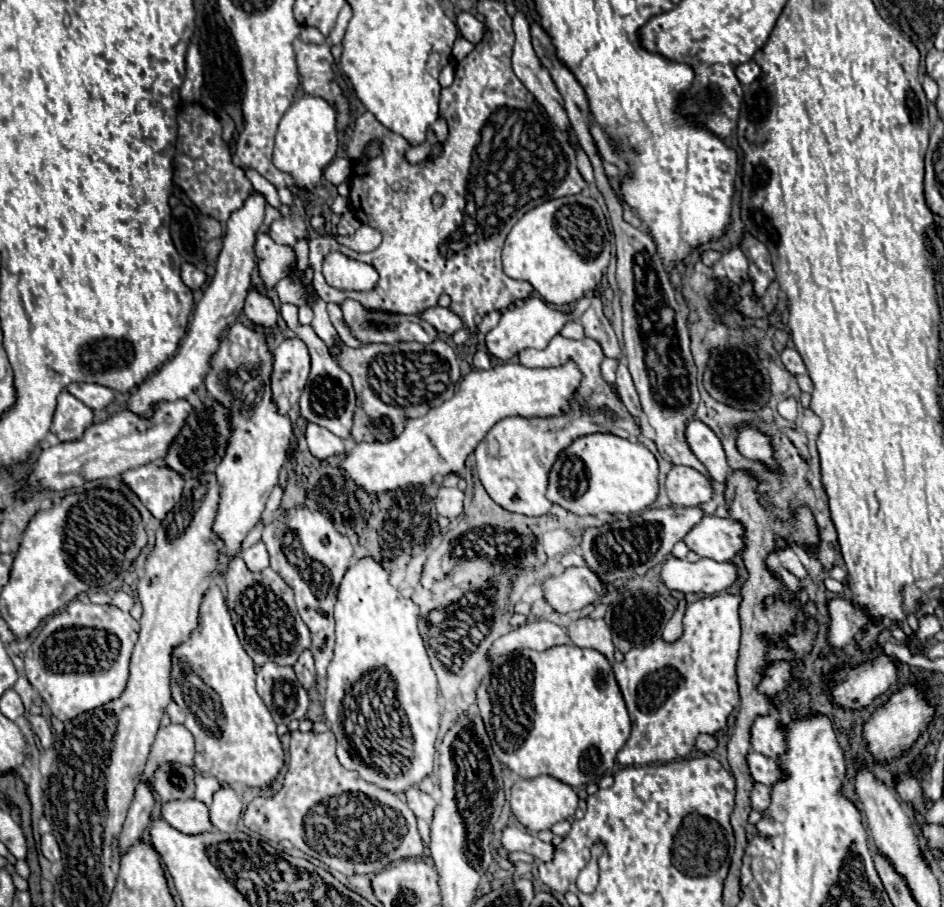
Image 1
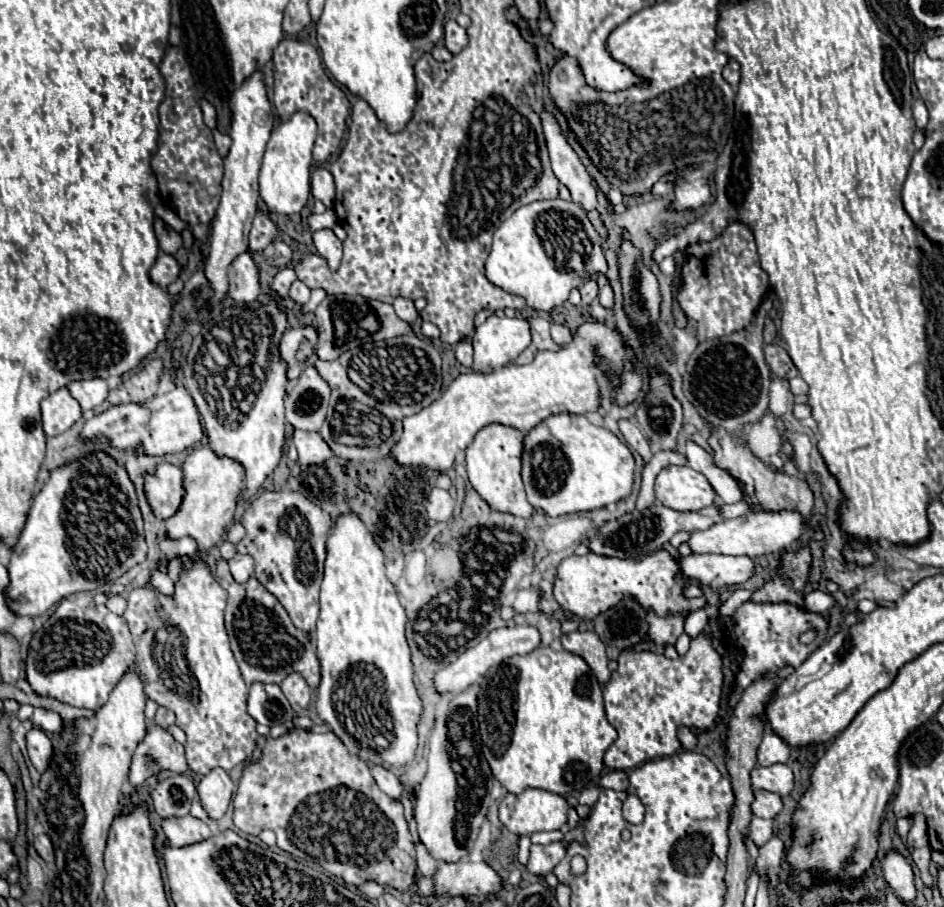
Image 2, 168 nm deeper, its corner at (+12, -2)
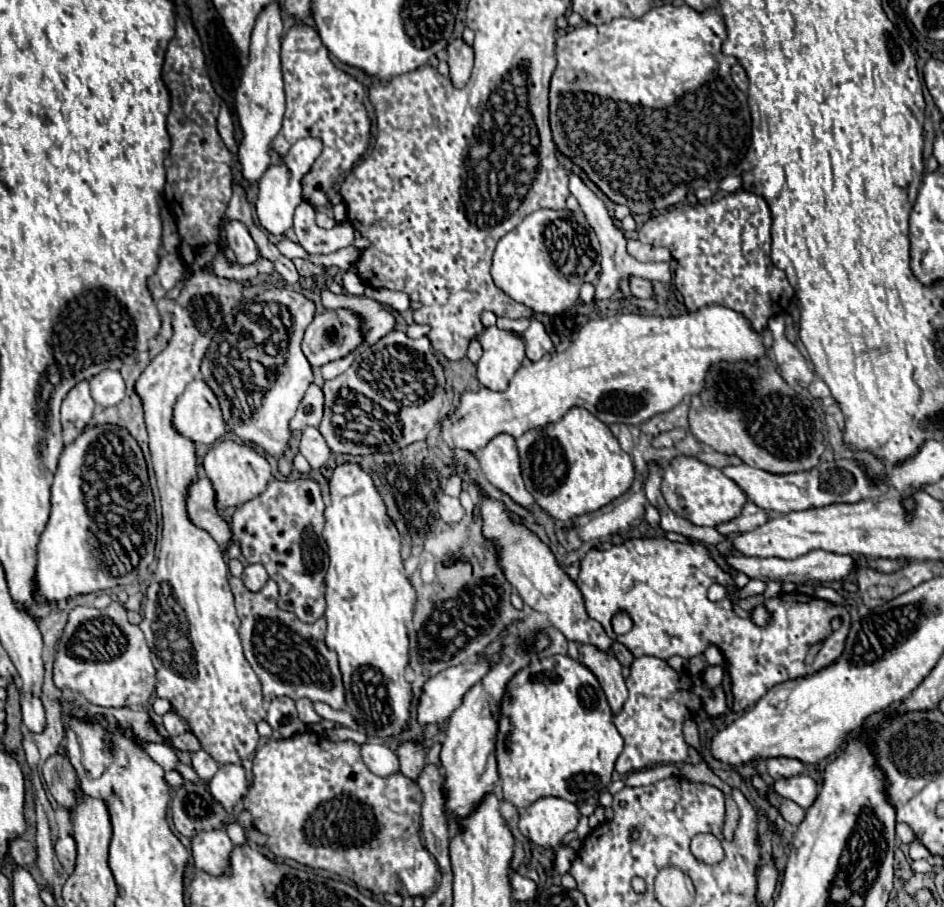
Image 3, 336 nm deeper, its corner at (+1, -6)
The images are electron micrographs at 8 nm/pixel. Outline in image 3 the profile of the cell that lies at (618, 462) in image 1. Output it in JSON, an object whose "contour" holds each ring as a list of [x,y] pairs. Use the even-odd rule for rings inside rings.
{"contour":[[[577,406],[559,422],[517,438],[517,448],[527,490],[555,520],[569,520],[607,506],[625,494],[635,478],[631,456],[623,452],[609,426]]]}

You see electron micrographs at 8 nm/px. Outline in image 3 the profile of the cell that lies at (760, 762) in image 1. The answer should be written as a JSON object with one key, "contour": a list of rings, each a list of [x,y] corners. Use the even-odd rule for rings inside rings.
{"contour":[[[807,774],[779,778],[779,780],[775,780],[773,790],[783,798],[793,800],[801,808],[809,808],[813,804],[813,800],[817,798],[817,782]]]}

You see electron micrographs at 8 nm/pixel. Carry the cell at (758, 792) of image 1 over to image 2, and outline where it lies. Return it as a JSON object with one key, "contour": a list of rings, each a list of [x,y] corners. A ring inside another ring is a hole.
{"contour":[[[756,790],[754,792],[756,798],[752,802],[752,812],[754,816],[760,818],[774,818],[780,810],[782,810],[782,798],[774,792],[766,792],[766,790]]]}

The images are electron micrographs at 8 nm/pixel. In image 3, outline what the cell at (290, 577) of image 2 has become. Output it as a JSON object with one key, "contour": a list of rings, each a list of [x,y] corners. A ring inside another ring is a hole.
{"contour":[[[271,480],[267,490],[239,506],[233,514],[233,538],[241,540],[241,552],[249,564],[263,564],[279,586],[277,606],[311,624],[325,614],[327,542],[323,538],[323,498],[313,480]]]}

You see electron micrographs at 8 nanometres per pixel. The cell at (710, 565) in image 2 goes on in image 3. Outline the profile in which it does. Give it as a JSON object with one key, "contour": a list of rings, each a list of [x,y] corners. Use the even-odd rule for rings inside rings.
{"contour":[[[813,550],[801,558],[795,560],[783,560],[783,558],[747,558],[747,556],[729,556],[727,564],[737,570],[743,572],[747,578],[759,578],[763,582],[769,580],[777,580],[777,582],[795,582],[795,584],[813,584],[813,582],[831,582],[831,580],[843,580],[853,568],[855,564],[861,566],[871,566],[877,568],[881,572],[893,572],[899,568],[897,560],[885,560],[885,558],[853,558],[853,556],[843,556],[843,554],[833,554],[833,552],[825,552],[825,550]]]}

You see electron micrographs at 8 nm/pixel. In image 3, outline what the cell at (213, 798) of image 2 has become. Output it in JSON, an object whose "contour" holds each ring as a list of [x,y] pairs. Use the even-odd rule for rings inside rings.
{"contour":[[[221,764],[209,782],[209,790],[225,810],[233,810],[247,792],[247,778],[241,764]]]}

